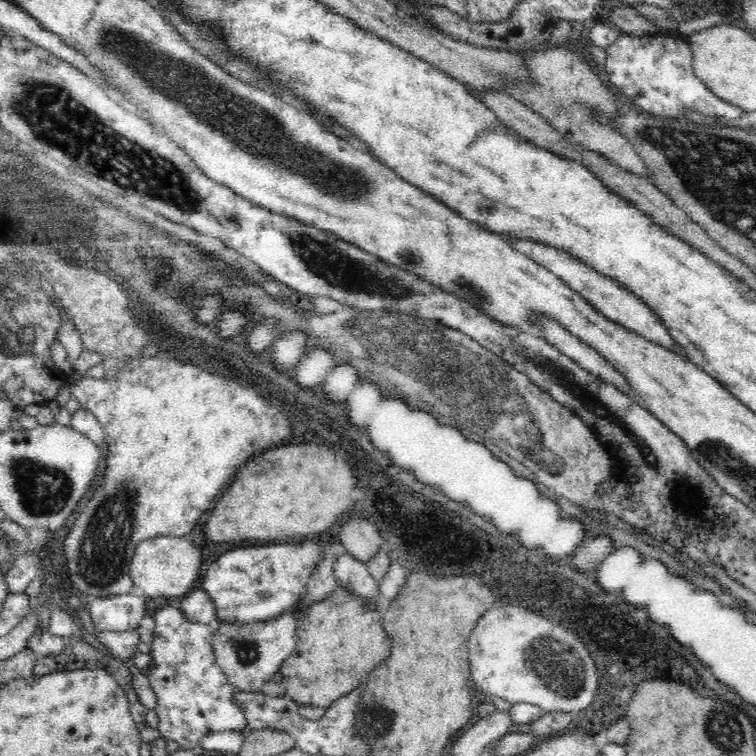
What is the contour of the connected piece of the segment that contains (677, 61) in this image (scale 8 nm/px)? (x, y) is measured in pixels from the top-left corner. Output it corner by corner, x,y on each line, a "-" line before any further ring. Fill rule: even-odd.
678,30
660,36
634,36
622,34
607,49
607,76
609,82
620,89
644,113
654,117
676,117
685,111
698,111
714,122
728,124
745,114
744,110
718,98
702,83
693,71
693,53
687,35

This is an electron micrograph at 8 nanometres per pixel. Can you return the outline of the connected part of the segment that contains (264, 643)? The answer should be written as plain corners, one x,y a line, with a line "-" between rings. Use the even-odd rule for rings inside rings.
286,612
260,623
224,624
216,621
213,640
216,664
238,690
260,690
281,670
285,660
294,652
298,640
299,621
299,616
295,612

